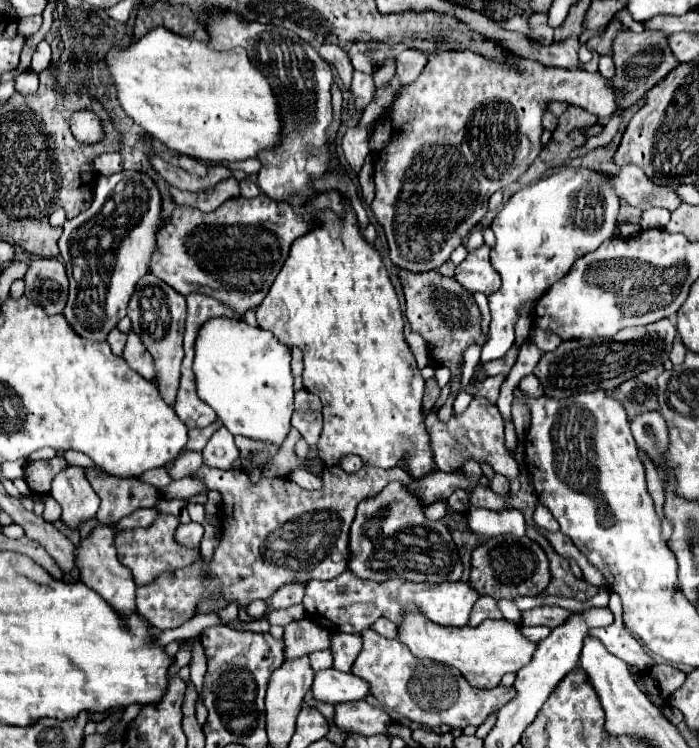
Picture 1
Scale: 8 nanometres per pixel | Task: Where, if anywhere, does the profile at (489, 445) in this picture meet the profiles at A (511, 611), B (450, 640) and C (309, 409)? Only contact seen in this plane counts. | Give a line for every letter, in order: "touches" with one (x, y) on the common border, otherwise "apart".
A: apart
B: apart
C: apart

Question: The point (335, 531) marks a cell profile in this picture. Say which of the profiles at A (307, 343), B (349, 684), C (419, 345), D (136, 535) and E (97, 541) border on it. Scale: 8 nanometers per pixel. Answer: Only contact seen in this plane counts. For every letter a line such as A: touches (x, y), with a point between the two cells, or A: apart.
A: touches (379, 467)
B: apart
C: apart
D: touches (169, 571)
E: touches (135, 599)

